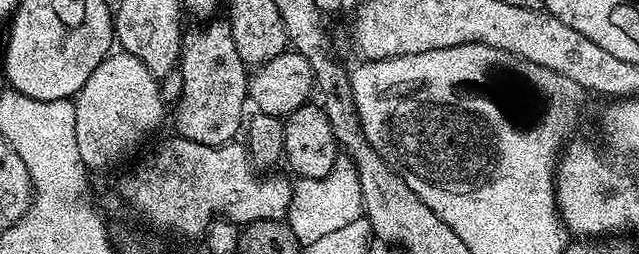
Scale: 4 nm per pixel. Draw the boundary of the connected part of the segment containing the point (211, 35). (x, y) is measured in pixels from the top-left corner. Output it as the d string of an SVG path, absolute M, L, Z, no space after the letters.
M212 18L201 23L201 28L193 32L185 31L182 36L182 47L180 50L180 62L178 69L183 78L181 98L174 105L176 111L176 129L181 136L185 136L190 142L202 142L202 146L222 146L233 143L237 139L236 131L241 131L245 123L244 100L249 99L248 82L250 79L249 69L242 62L238 54L238 46L234 46L232 31L227 19Z

